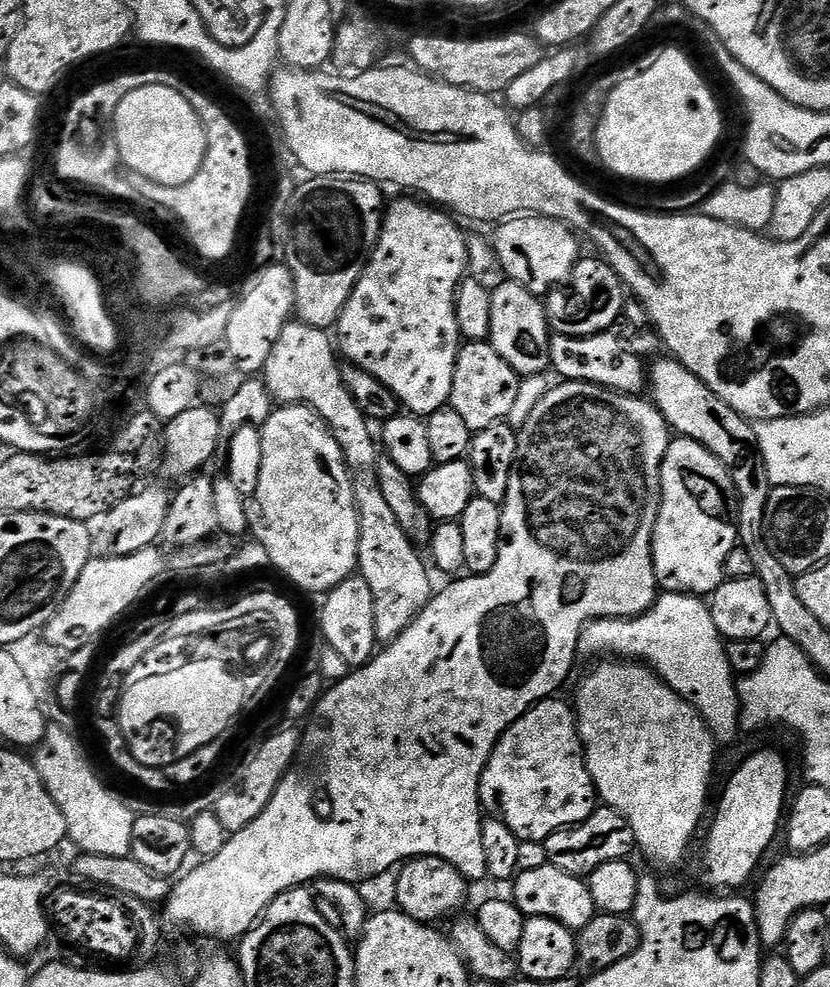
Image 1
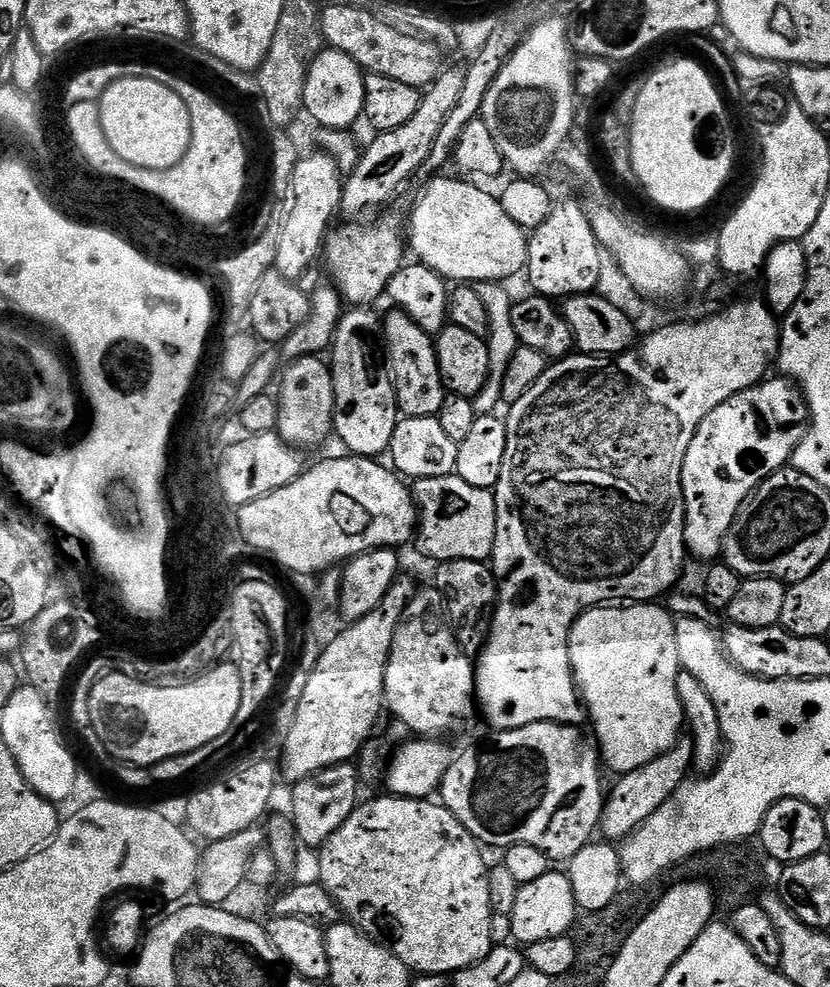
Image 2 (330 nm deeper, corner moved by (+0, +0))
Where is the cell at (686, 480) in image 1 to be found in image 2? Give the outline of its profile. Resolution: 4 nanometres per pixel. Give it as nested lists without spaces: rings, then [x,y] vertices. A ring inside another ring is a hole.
[[[765,378],[752,388],[742,390],[726,402],[714,406],[696,427],[684,460],[680,464],[680,494],[682,497],[682,525],[684,547],[703,562],[712,562],[720,556],[720,543],[745,496],[759,486],[760,481],[785,467],[792,459],[797,441],[804,436],[808,418],[808,403],[797,387],[784,378]]]

